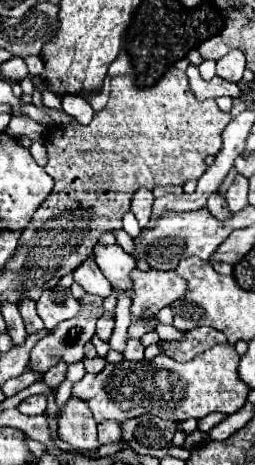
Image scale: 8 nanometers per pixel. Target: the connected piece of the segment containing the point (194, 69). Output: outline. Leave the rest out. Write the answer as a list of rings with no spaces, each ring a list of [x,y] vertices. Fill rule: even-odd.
[[[189,65],[187,68],[187,79],[189,79],[189,89],[197,99],[217,99],[217,97],[239,97],[239,85],[223,81],[221,77],[213,77],[211,81],[201,79],[199,69],[196,65]]]

